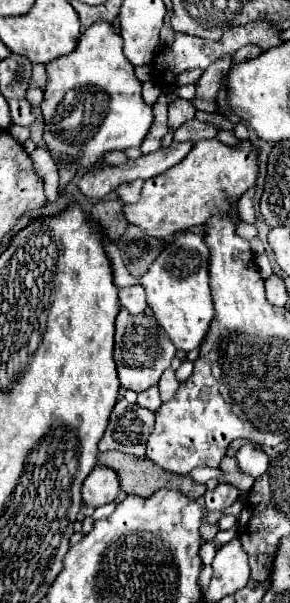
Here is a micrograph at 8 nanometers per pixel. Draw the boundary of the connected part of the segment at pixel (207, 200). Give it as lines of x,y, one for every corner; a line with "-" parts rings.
216,138
202,140
190,150
190,154
180,164
146,180
140,200
136,204
124,204
122,212
124,212
124,218
128,224
142,228
148,236
164,238
164,236
176,234
180,230
204,224
214,214
226,214
230,208
230,202
236,202
256,182
256,178
258,178
258,156
250,142
240,142
240,146
230,148
222,142
218,142

